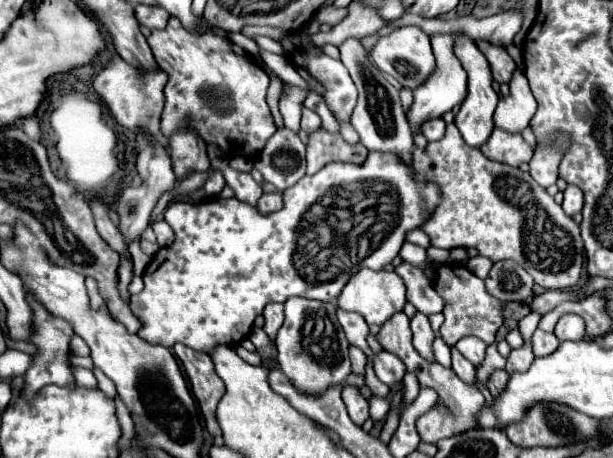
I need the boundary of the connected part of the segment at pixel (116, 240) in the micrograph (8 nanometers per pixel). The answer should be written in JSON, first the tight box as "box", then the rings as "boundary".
{"box":[90,201,126,257],"boundary":[[[90,201],[90,207],[92,207],[92,213],[94,213],[94,223],[96,223],[96,229],[98,233],[102,235],[102,239],[120,255],[126,257],[126,241],[122,237],[122,233],[116,229],[116,225],[110,221],[108,217],[108,211],[106,207],[100,203],[100,201]]]}

